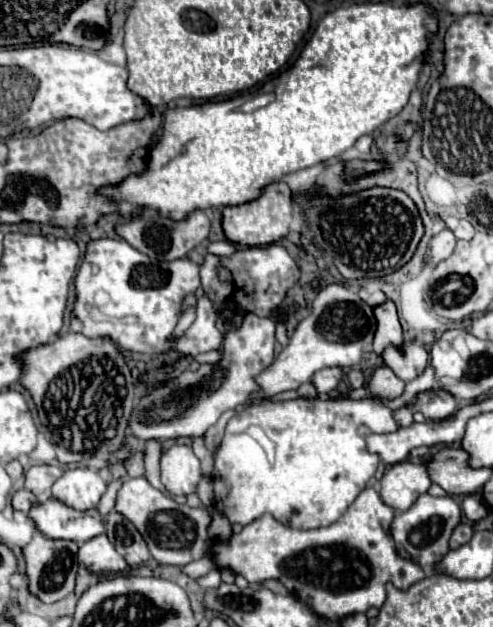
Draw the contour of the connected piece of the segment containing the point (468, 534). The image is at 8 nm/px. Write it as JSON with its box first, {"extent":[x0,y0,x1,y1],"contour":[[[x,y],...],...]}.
{"extent":[450,524,472,548],"contour":[[[458,524],[452,532],[452,538],[450,538],[450,548],[458,548],[462,544],[466,544],[468,540],[472,538],[472,528],[468,524]]]}

